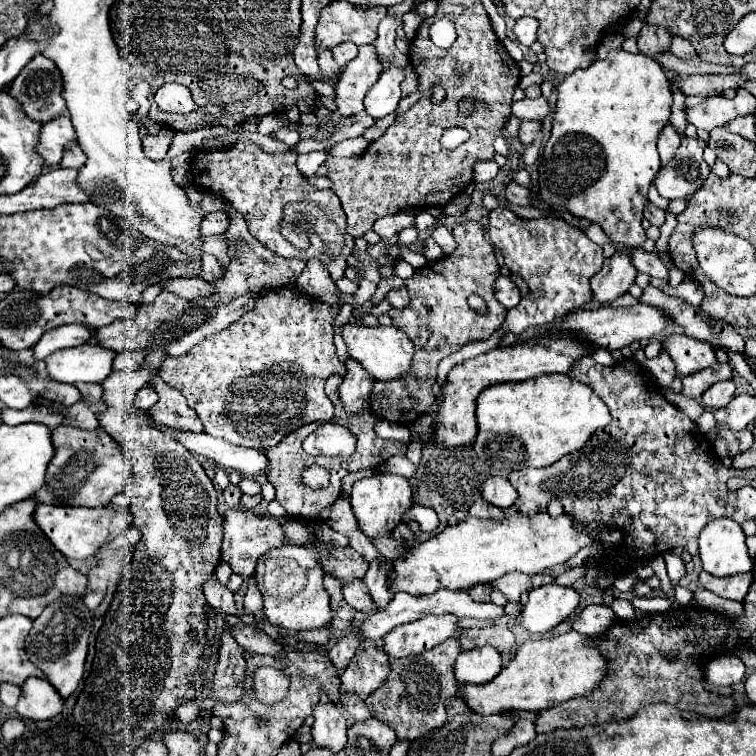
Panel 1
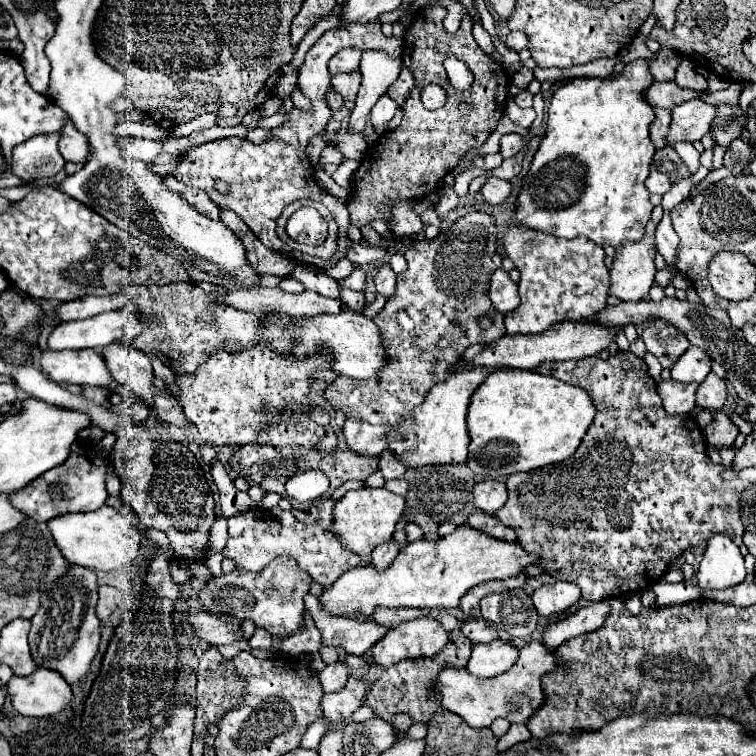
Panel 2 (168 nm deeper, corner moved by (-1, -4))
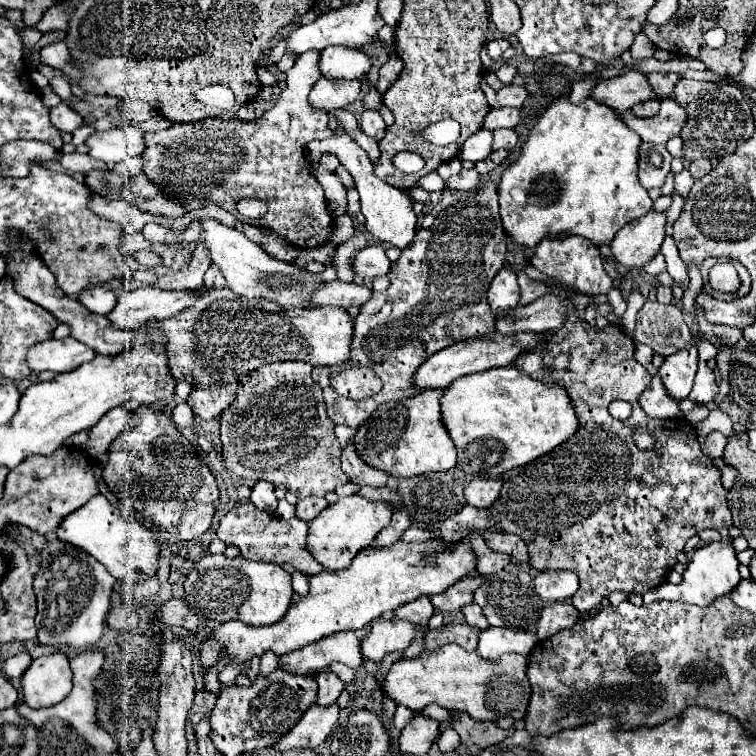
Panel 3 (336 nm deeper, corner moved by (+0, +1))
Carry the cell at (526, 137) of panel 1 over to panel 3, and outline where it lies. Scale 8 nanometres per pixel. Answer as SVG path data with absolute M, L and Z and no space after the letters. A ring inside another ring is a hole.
M494 130L494 142L492 142L492 150L512 150L518 142L518 134L514 130Z

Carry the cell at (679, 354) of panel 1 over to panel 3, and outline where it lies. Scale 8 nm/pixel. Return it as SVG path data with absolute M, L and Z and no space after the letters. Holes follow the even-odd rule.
M696 346L684 348L684 350L668 356L664 360L664 364L660 366L660 378L664 382L666 392L674 400L684 400L692 390L696 370L698 370Z

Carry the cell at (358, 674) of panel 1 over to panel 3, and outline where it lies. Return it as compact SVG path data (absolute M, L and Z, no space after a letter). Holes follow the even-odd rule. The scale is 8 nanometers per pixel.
M312 704L312 708L308 708L308 712L302 716L300 724L296 724L296 728L292 728L292 732L288 732L288 736L278 740L272 748L276 748L278 752L318 748L330 736L334 724L338 722L338 714L340 712L336 704L328 708Z

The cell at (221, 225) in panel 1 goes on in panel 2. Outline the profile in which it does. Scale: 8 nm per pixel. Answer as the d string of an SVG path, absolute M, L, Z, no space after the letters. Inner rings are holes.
M165 175L165 185L169 185L169 189L175 189L177 193L181 193L193 207L197 207L201 213L205 213L209 219L219 219L221 215L221 209L207 197L205 191L201 189L193 189L185 183L181 183L179 179L175 179L173 175Z

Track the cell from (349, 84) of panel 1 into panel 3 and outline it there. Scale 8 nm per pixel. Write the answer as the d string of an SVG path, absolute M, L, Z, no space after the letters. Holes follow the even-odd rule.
M320 78L314 84L308 102L312 108L330 114L338 108L348 108L358 96L360 96L360 80L350 80L348 84L332 84L332 80Z

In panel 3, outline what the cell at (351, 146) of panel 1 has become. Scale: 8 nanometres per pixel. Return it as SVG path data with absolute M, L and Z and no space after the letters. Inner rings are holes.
M320 166L316 170L312 168L312 174L324 188L326 204L328 204L328 210L332 212L332 216L342 216L346 212L346 188L344 188L340 176L336 176L334 172L328 172Z

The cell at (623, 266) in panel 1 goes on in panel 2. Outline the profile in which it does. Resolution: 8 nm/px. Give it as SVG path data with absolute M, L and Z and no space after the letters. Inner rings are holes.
M645 235L641 241L625 241L625 245L619 245L609 271L609 295L619 297L621 301L639 301L641 297L647 297L655 275L653 257L653 237Z

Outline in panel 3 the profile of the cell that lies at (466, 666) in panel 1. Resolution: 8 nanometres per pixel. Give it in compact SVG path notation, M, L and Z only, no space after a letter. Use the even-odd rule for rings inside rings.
M486 628L480 632L478 652L486 660L496 660L508 652L526 656L536 642L538 642L538 636L532 632L510 630L510 628Z

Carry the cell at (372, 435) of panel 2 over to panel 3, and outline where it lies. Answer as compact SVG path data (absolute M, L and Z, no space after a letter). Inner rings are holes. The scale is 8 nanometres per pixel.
M352 442L348 444L340 460L342 460L342 472L348 476L348 482L358 484L358 486L372 486L372 488L386 486L388 476L376 468L368 468L368 464L364 464L360 456L356 456Z

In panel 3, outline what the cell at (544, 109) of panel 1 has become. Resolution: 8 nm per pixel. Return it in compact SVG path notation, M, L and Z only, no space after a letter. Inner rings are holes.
M490 108L490 112L484 116L482 130L496 130L496 128L514 128L520 124L522 116L518 108Z

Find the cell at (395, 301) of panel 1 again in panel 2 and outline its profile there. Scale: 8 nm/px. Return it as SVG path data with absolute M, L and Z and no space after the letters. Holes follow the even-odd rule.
M383 265L375 271L375 287L377 287L377 293L381 293L387 299L395 295L395 273L391 271L389 265Z

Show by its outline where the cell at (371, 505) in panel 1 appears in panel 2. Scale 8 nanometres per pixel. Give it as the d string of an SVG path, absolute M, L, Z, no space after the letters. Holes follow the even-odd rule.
M363 487L359 491L349 491L337 501L337 505L333 509L335 527L331 531L333 531L333 535L341 537L345 541L345 547L353 549L353 553L357 553L361 557L369 557L377 545L381 545L393 537L395 525L401 519L403 509L405 509L405 497L395 495L395 493L387 491L385 487L379 487L379 489Z

